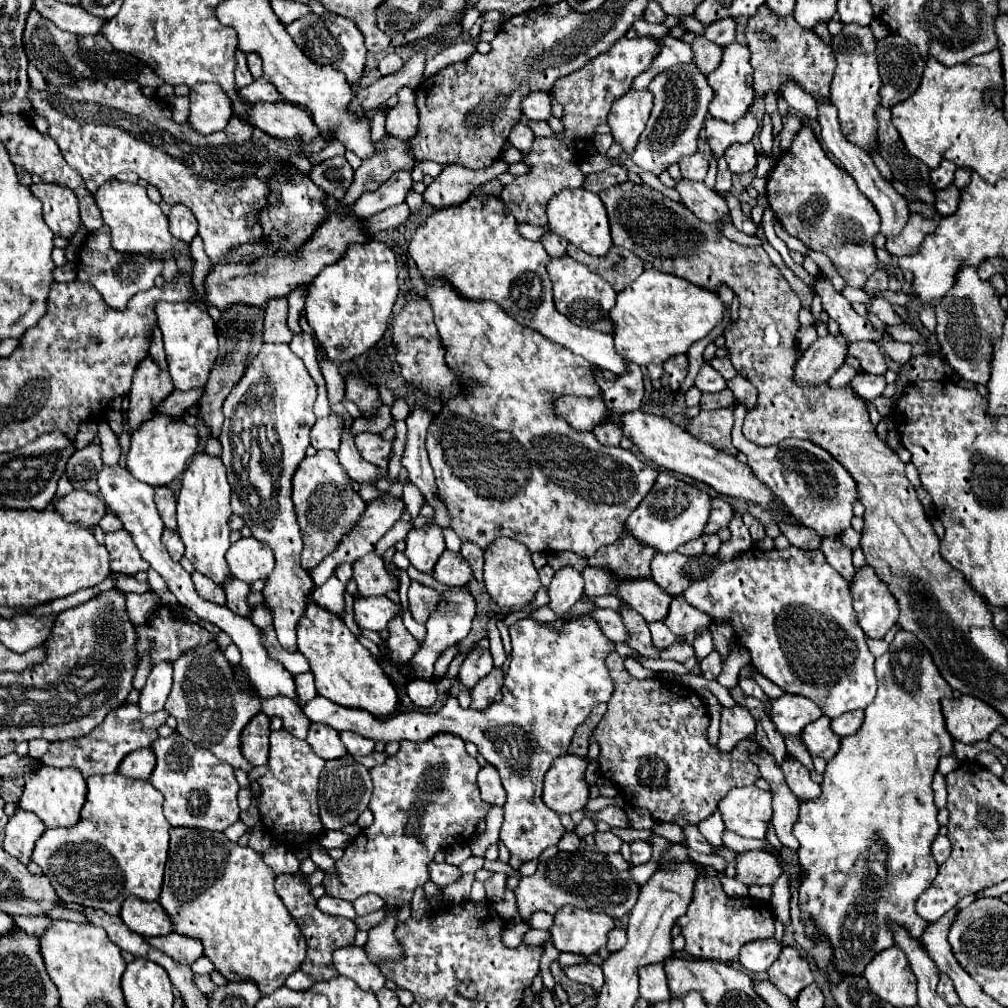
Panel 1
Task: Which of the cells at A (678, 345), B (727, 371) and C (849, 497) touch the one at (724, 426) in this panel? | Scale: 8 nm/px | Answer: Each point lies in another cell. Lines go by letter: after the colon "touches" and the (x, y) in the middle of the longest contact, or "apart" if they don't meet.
A: apart
B: apart
C: touches (731, 431)

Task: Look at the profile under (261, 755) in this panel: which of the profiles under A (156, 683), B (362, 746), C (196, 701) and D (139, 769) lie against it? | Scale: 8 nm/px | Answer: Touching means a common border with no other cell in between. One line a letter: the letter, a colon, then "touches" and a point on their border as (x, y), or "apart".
A: apart
B: apart
C: touches (239, 740)
D: apart

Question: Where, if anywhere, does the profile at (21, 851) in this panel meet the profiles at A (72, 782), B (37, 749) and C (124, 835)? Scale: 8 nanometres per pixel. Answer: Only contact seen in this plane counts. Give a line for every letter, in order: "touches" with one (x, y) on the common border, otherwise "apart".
A: touches (35, 814)
B: apart
C: touches (35, 844)

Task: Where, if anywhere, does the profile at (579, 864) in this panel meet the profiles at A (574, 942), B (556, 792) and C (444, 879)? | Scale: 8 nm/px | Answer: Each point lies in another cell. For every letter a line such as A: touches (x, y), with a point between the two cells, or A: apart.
A: touches (585, 909)
B: apart
C: apart

